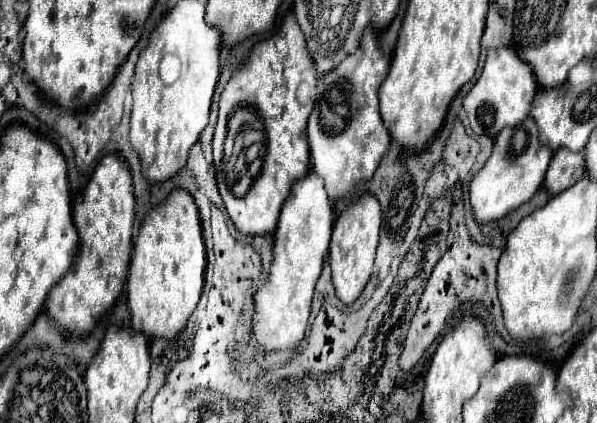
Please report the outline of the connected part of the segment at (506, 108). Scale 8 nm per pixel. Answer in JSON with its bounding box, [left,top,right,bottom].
[463,46,537,138]

